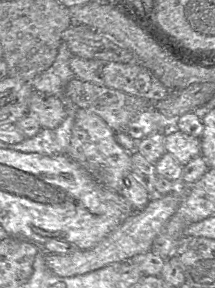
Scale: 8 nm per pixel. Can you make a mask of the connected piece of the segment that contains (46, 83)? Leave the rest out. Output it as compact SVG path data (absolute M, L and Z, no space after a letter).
M62 42L53 64L29 81L33 90L40 94L64 99L65 86L74 78L69 66L71 57L71 52Z

